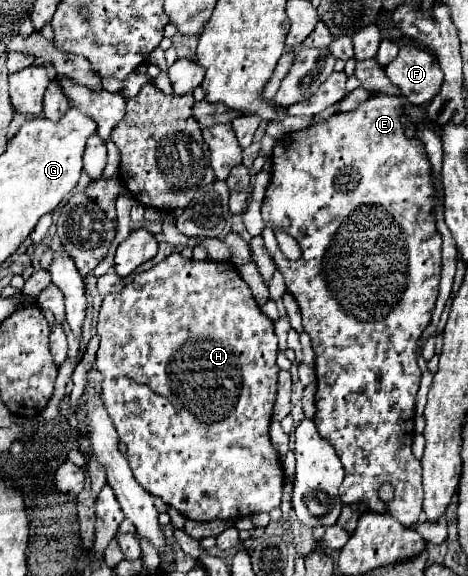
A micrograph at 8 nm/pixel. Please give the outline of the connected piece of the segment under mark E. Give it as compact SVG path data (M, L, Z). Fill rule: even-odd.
M373 93L367 101L363 101L355 111L349 113L335 113L329 119L321 123L313 123L307 129L287 133L283 135L275 149L273 149L273 177L265 193L265 201L261 207L263 215L263 239L265 247L271 253L271 257L277 263L277 269L285 277L285 285L289 293L295 297L299 303L301 315L303 315L303 327L307 335L311 337L313 351L315 351L315 373L317 373L317 393L315 393L315 425L321 437L325 437L337 451L343 467L345 467L345 479L339 487L339 497L345 505L351 503L365 503L367 511L373 513L389 513L397 521L401 521L405 527L413 527L413 523L421 515L421 501L423 501L423 487L421 487L421 463L411 451L411 441L413 441L413 417L415 417L415 395L419 389L419 379L421 379L421 369L417 367L415 361L415 347L417 339L423 333L423 329L431 321L431 311L435 307L437 299L437 289L439 289L439 275L441 275L441 235L437 233L435 225L435 187L433 187L433 175L431 175L431 163L425 153L425 145L419 137L407 137L405 135L405 121L411 123L417 131L417 123L411 119L411 115L405 111L405 103L401 95L387 95L387 93ZM275 229L285 231L291 235L299 247L301 247L301 257L297 261L289 261L275 237ZM383 483L393 485L395 497L391 501L383 501L379 497L379 487Z

